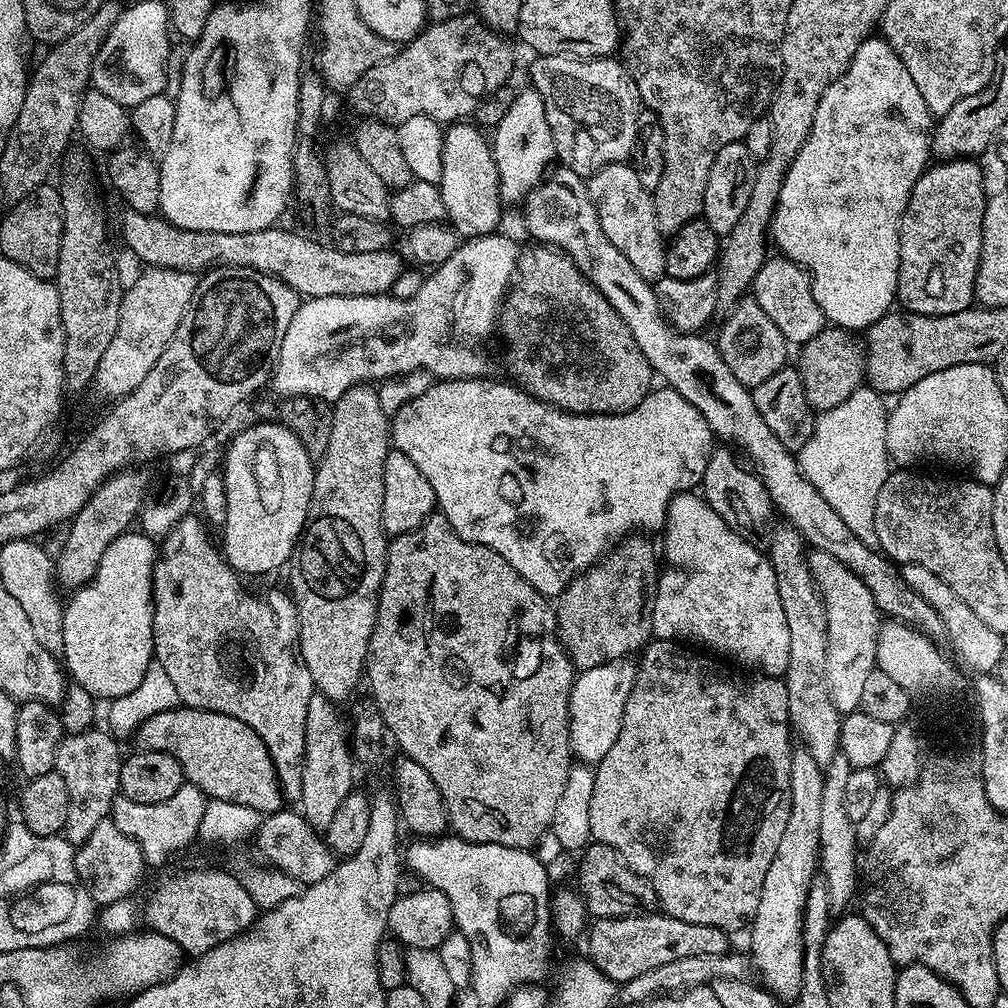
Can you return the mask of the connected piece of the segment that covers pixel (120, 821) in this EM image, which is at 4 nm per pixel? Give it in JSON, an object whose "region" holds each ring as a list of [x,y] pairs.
{"region":[[[184,783],[178,794],[166,798],[166,802],[134,802],[134,798],[117,795],[112,804],[110,819],[126,838],[134,838],[144,855],[145,865],[160,868],[171,856],[179,854],[183,848],[197,843],[202,826],[202,814],[206,814],[209,797],[204,795],[197,784]]]}

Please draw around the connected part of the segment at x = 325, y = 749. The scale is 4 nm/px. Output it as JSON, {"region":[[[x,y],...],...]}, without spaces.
{"region":[[[314,694],[306,706],[306,738],[304,765],[302,766],[302,794],[299,811],[308,825],[317,830],[327,830],[338,806],[353,791],[352,764],[354,753],[350,747],[350,732],[335,703],[325,696]]]}

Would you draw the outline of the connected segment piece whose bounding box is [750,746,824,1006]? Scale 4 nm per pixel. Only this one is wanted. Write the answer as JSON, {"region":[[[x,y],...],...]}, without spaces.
{"region":[[[803,746],[797,747],[790,758],[790,818],[786,818],[786,830],[782,842],[778,842],[778,854],[766,870],[766,882],[762,882],[762,898],[758,902],[756,917],[752,919],[752,952],[750,964],[760,971],[763,987],[785,1005],[795,1005],[802,990],[802,914],[806,894],[812,877],[818,870],[818,829],[822,815],[822,766],[810,758]]]}

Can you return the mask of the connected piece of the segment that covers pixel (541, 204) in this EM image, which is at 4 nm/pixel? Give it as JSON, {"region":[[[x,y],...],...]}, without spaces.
{"region":[[[560,166],[547,173],[546,179],[537,184],[524,208],[524,224],[533,241],[547,244],[567,252],[578,270],[618,310],[618,314],[630,326],[638,350],[646,354],[653,373],[660,376],[667,387],[673,388],[686,402],[712,404],[712,372],[724,361],[719,347],[704,334],[679,332],[664,319],[664,311],[656,297],[656,289],[622,255],[622,250],[602,234],[600,219],[594,202],[588,193],[585,177],[574,170]]]}

